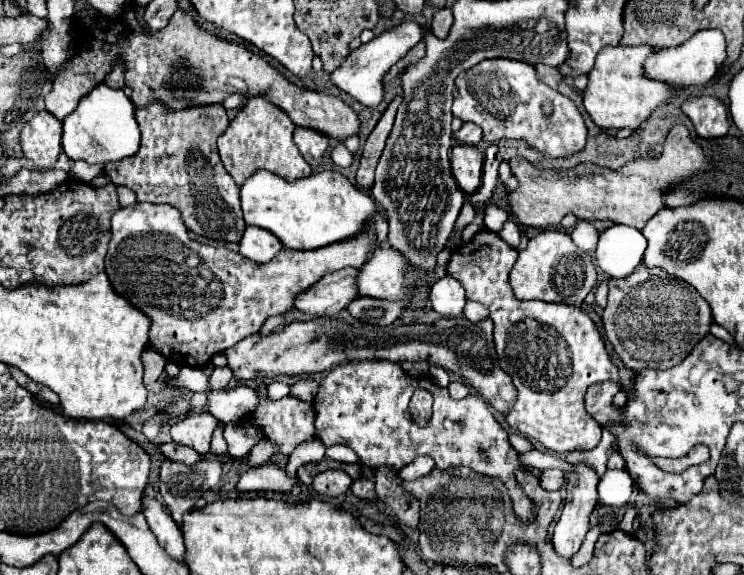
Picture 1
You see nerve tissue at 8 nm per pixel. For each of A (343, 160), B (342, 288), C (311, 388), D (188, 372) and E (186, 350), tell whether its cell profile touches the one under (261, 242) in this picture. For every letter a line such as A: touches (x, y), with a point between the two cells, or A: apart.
A: apart
B: apart
C: apart
D: apart
E: touches (259, 263)

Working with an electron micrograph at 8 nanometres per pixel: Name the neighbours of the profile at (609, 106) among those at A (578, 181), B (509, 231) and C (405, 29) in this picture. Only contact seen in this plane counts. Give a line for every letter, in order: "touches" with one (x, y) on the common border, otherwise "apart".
A: apart
B: apart
C: apart

